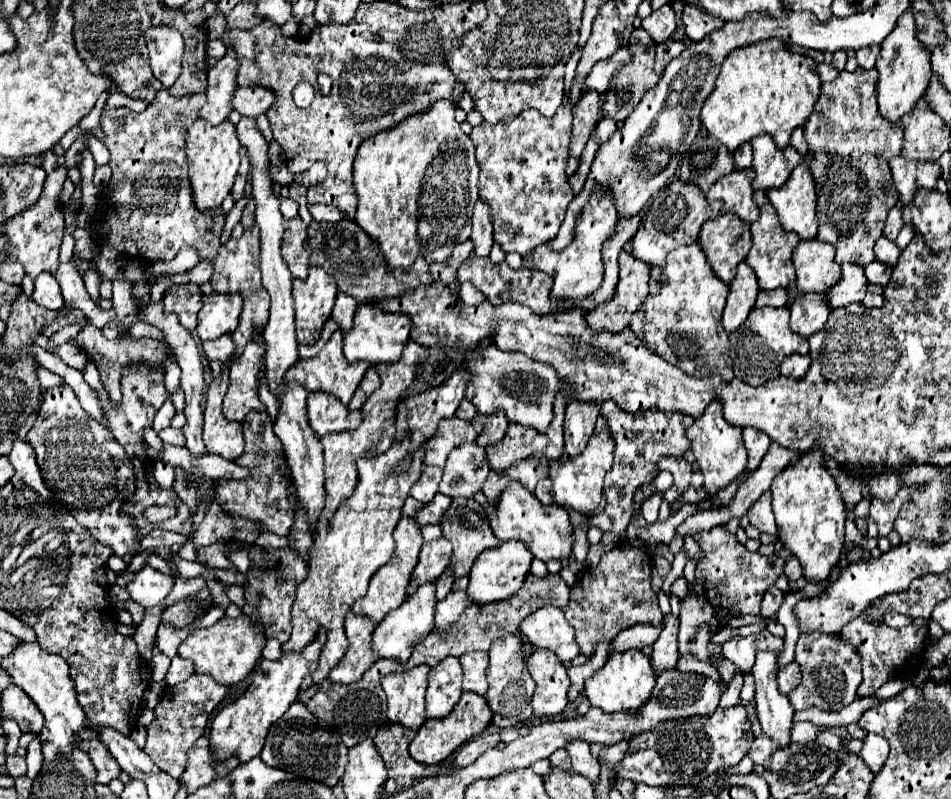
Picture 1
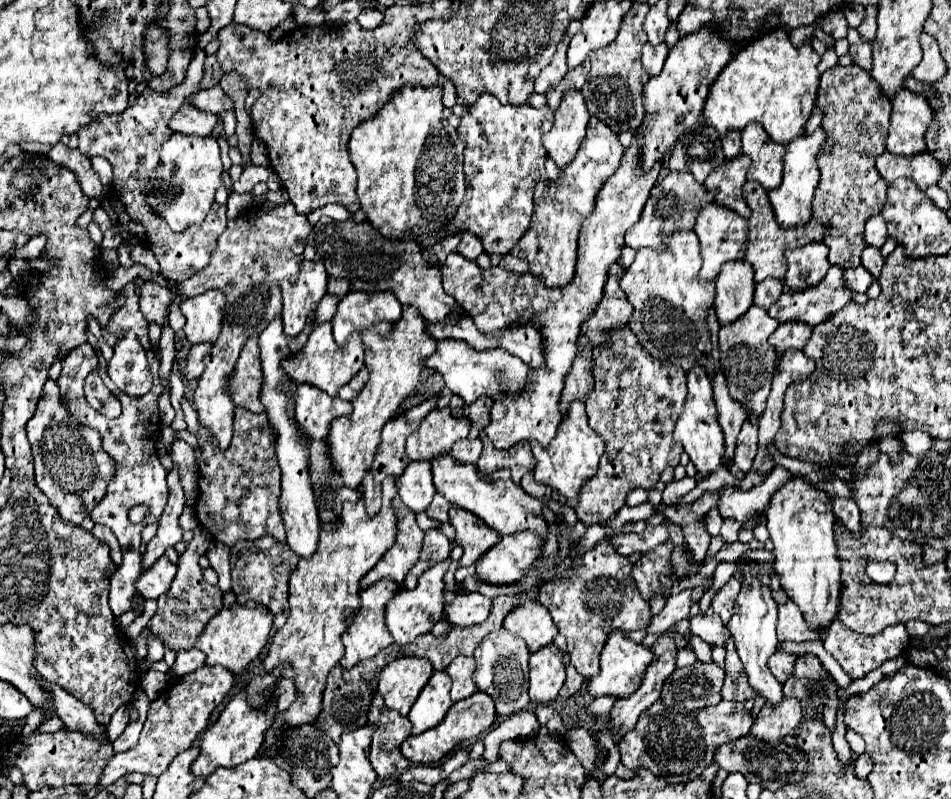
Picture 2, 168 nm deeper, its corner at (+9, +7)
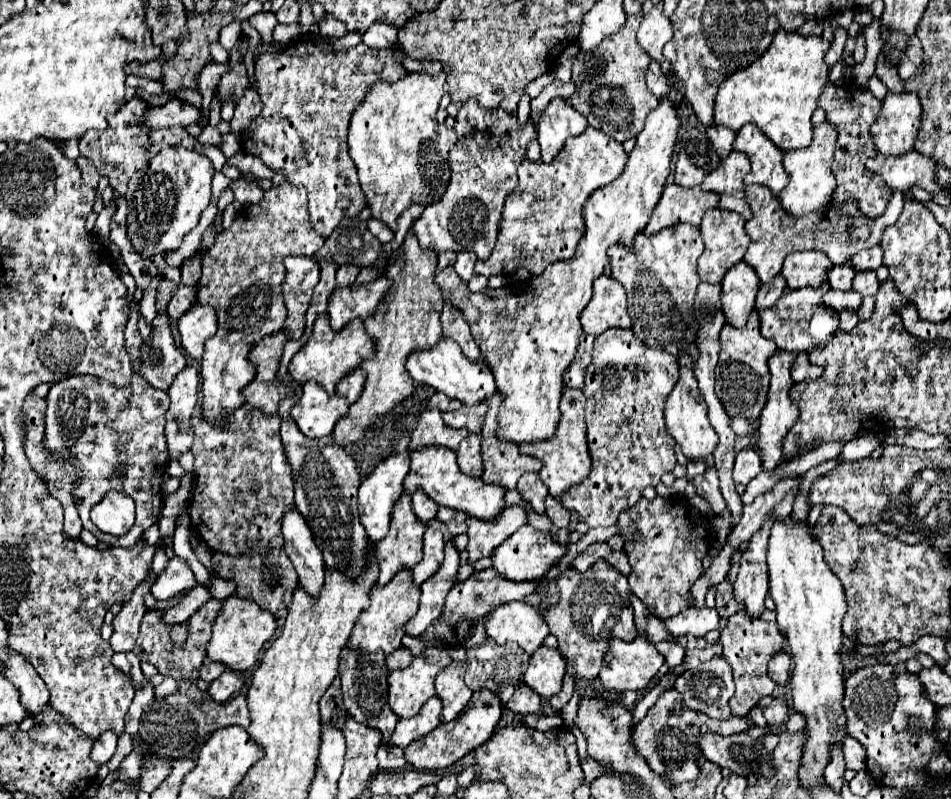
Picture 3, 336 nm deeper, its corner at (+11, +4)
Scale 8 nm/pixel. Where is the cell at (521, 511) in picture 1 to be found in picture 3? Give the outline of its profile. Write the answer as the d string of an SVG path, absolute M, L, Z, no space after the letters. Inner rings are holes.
M440 445L424 447L424 449L412 451L410 459L412 459L412 463L410 463L410 473L404 481L404 491L412 493L420 487L438 505L462 511L468 517L476 517L476 519L482 519L482 521L496 519L504 511L504 507L506 507L506 503L504 503L506 489L500 487L500 485L494 485L494 483L484 483L478 477L464 475L460 471L458 463L456 463L456 453L452 449L440 447Z

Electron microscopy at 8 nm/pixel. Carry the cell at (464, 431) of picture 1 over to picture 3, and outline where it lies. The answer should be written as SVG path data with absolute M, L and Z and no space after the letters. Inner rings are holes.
M426 409L420 415L420 421L412 433L408 451L416 451L420 447L430 447L430 445L444 445L448 449L454 449L460 445L462 439L468 437L468 429L452 429L442 421L442 413L438 409Z

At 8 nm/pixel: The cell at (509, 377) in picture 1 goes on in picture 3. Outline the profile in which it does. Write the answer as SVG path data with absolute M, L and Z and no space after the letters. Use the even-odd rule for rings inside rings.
M444 337L440 339L436 347L412 353L406 361L406 369L416 383L430 385L436 391L442 391L444 395L448 395L450 399L458 399L462 405L478 405L484 399L492 397L492 393L496 391L490 367L482 361L466 359L454 341L444 339Z

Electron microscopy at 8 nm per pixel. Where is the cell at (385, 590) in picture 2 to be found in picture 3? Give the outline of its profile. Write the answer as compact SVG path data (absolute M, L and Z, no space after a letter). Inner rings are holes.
M400 571L380 589L372 587L370 589L370 607L366 611L362 611L360 619L356 621L356 627L352 629L352 635L346 643L346 647L366 651L366 653L384 651L386 655L396 651L396 647L400 647L400 641L404 637L404 629L402 629L404 623L408 619L412 619L412 615L416 615L416 611L418 611L418 597L420 597L420 589L416 589L416 585L412 583L410 571Z

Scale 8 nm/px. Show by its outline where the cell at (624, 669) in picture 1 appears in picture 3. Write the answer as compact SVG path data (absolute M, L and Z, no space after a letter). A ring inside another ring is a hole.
M638 635L630 643L622 641L622 639L612 639L610 649L602 659L602 669L600 669L598 679L604 685L604 689L608 689L608 691L616 691L616 693L620 693L620 691L642 691L648 687L652 677L662 667L662 663L664 663L664 657L656 651L656 647L644 635Z

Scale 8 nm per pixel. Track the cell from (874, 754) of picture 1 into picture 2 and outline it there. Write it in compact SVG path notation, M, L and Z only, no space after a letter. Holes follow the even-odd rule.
M860 754L854 762L854 774L860 778L860 780L866 780L868 774L872 772L872 758L868 754Z

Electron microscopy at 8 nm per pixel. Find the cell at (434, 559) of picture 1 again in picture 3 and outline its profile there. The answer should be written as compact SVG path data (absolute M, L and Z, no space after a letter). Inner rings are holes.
M426 529L424 533L424 557L422 561L412 569L414 585L420 587L430 575L434 575L444 559L444 539L442 531L438 529Z

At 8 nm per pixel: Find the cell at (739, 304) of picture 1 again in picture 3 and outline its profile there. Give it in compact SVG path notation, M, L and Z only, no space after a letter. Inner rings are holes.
M742 261L728 269L728 273L722 279L722 293L720 293L726 323L730 323L732 327L744 327L748 315L754 309L758 287L760 279L748 263Z

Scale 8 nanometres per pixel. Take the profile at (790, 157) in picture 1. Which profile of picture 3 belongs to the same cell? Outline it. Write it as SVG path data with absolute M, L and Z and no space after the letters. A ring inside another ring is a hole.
M752 123L744 125L734 141L734 149L748 155L752 169L744 183L758 183L778 195L788 185L788 173L782 167L782 151Z

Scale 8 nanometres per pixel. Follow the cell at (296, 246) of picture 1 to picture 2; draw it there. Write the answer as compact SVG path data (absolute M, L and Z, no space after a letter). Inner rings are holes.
M292 202L274 206L270 212L246 210L236 220L228 222L228 228L218 240L218 248L210 256L210 264L196 272L192 278L184 280L180 288L180 302L188 296L196 296L204 290L220 290L226 296L226 308L222 318L222 330L218 340L212 344L210 354L206 354L206 370L198 380L194 394L198 420L208 426L218 438L220 448L226 450L232 438L232 420L234 420L234 402L228 392L228 378L234 372L240 348L250 336L266 328L274 316L280 316L282 296L280 280L294 280L298 276L298 266L304 260L302 252L308 242L312 224L306 214L298 214Z

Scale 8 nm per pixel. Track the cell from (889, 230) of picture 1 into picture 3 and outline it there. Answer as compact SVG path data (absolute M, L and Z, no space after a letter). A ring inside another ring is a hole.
M874 245L870 249L858 251L852 257L852 263L854 263L854 267L858 271L862 271L862 269L878 269L882 265L882 247L880 245Z

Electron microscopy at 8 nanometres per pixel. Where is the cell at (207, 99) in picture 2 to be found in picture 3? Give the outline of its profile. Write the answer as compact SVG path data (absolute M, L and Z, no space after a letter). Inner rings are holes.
M172 99L162 107L152 107L152 111L148 113L148 127L150 129L162 129L172 125L188 127L190 123L196 123L200 115L202 115L202 109L190 105L188 101Z

